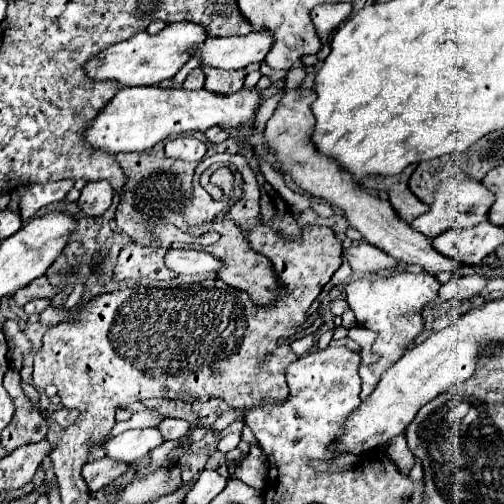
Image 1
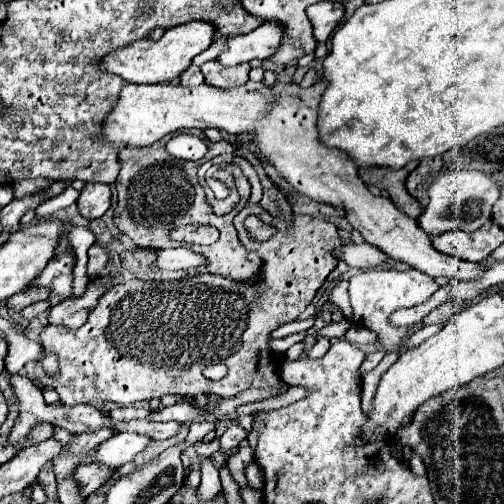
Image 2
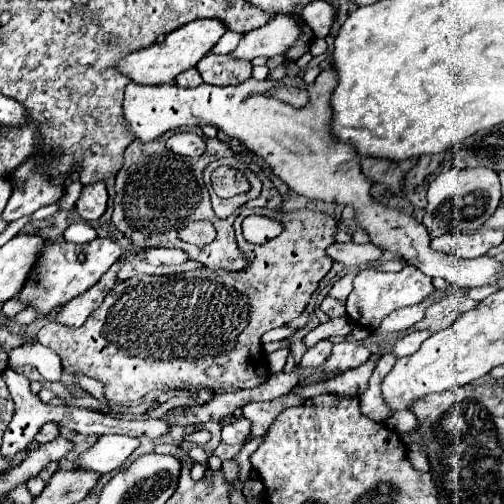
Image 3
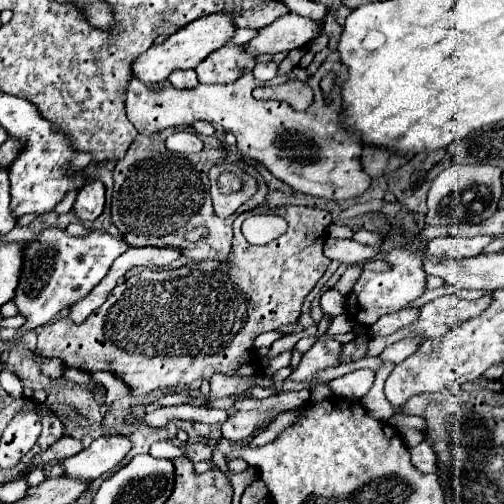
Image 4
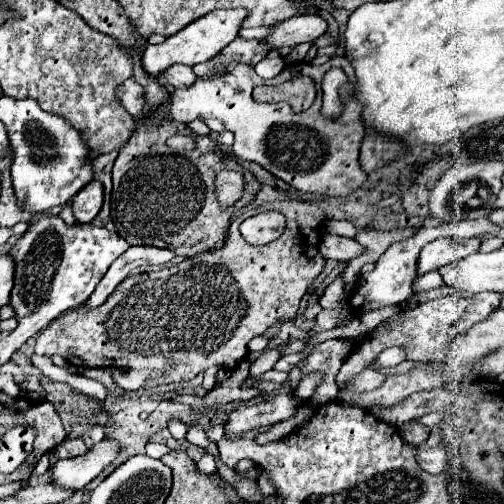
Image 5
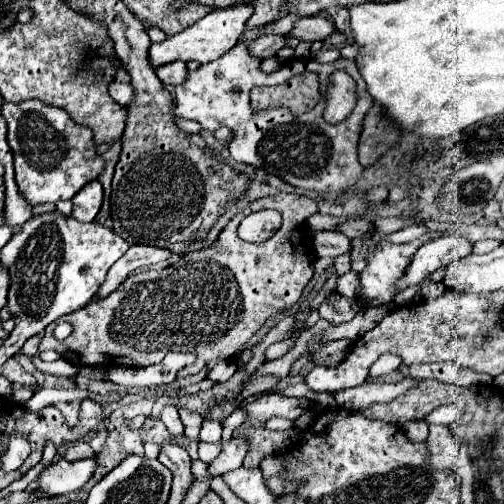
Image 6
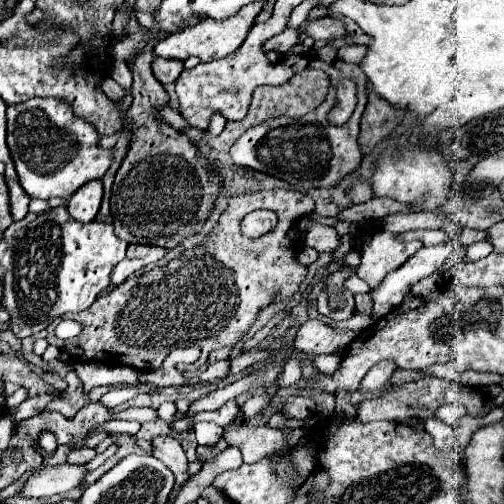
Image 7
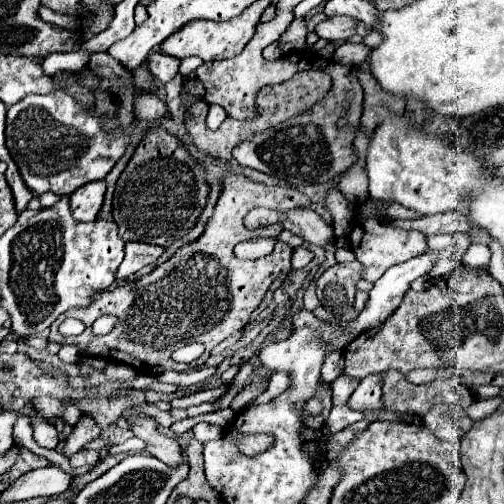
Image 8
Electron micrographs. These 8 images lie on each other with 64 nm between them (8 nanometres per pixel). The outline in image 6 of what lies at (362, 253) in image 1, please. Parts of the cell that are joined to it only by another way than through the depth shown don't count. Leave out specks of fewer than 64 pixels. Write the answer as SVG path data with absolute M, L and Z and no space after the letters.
M314 230L312 232L312 248L316 250L316 256L338 256L344 252L350 252L350 240L336 232L336 230Z

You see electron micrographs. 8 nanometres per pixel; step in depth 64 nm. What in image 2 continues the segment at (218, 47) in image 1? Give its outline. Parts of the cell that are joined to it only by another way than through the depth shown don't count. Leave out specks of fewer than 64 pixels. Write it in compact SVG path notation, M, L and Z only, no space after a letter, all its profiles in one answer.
M264 22L256 30L234 36L228 40L228 48L218 56L224 66L236 66L242 62L250 62L252 58L270 58L284 40L284 24L280 22Z

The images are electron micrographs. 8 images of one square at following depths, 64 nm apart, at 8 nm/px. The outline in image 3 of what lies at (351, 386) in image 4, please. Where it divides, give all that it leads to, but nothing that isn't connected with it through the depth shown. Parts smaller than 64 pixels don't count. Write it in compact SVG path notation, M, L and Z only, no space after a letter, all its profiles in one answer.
M366 362L358 368L352 368L340 378L334 378L330 382L320 382L306 387L294 387L291 392L304 399L309 399L324 393L342 394L342 396L360 396L368 388L368 380L372 376L372 370L376 368L374 362Z

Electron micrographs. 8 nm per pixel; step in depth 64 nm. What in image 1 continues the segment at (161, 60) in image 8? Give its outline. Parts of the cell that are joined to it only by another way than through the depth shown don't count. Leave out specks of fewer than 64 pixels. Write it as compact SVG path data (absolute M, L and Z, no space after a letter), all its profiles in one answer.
M194 68L194 70L188 74L188 78L184 80L182 86L188 88L188 90L198 90L198 88L202 88L202 86L204 86L204 72L202 72L202 68Z

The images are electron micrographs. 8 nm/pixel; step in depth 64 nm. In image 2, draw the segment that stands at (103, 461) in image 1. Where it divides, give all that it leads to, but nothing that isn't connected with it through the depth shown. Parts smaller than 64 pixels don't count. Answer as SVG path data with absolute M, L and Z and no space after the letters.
M80 464L74 470L74 480L78 482L80 488L80 496L86 498L88 494L92 494L94 490L98 490L110 476L114 474L114 470L110 468L100 468L100 464Z

